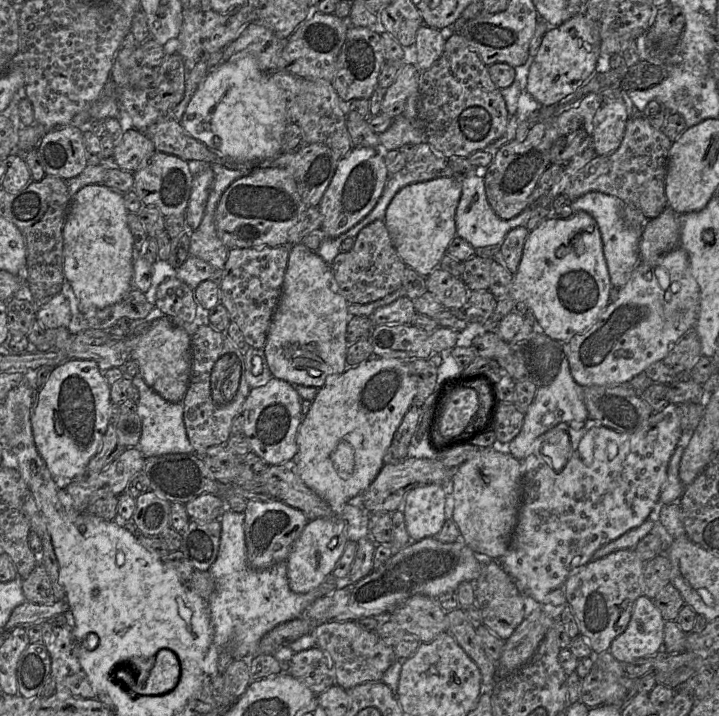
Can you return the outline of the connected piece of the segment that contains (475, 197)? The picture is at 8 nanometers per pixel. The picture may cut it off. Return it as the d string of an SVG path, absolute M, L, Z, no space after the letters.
M483 170L481 173L468 173L464 175L461 197L456 209L456 235L467 241L475 250L499 246L510 230L525 226L532 213L532 206L527 206L512 219L499 218L487 200Z

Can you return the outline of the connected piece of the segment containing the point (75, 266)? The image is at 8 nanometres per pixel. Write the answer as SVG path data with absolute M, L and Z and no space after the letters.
M103 184L84 186L71 201L63 225L63 268L65 280L71 286L82 314L119 302L133 288L133 261L138 253L133 246L127 215L123 194Z

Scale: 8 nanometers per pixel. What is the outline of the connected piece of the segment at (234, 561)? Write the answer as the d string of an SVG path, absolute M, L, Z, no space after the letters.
M226 509L219 518L221 535L218 555L210 571L215 588L209 597L213 643L218 651L226 649L235 660L248 661L255 657L261 638L274 627L302 617L306 608L322 597L318 588L305 594L291 591L287 565L279 562L264 570L254 570L247 564L244 534L244 513Z

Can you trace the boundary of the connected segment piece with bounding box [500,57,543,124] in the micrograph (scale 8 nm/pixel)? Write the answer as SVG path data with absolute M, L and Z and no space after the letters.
M528 57L523 65L514 67L516 74L514 82L509 87L500 89L509 116L516 114L519 122L525 121L529 124L540 122L538 110L543 107L526 90L527 77L533 59Z

